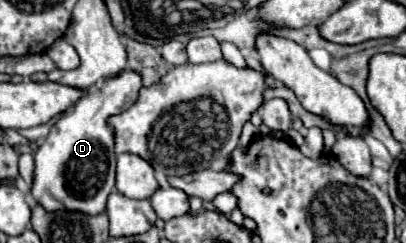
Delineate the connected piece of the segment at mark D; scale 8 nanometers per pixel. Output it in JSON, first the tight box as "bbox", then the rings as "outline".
{"bbox":[30,70,140,214],"outline":[[[124,70],[82,94],[74,112],[64,114],[56,124],[52,124],[44,144],[34,152],[34,182],[30,196],[38,206],[48,212],[68,210],[102,214],[106,210],[106,200],[114,190],[116,174],[114,132],[106,124],[106,118],[124,112],[136,100],[140,88],[140,76],[132,70]]]}

